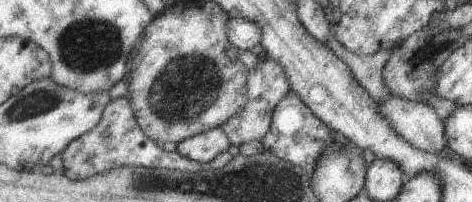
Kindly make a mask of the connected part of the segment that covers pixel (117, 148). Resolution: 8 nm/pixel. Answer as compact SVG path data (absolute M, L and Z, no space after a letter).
M125 97L108 104L103 120L94 129L73 141L70 147L62 154L62 157L64 159L63 172L68 174L68 177L73 180L85 180L126 166L168 168L169 170L182 170L183 172L205 172L225 168L235 158L235 155L228 151L219 155L213 162L206 163L184 157L179 150L175 152L165 150L140 125L132 97Z

